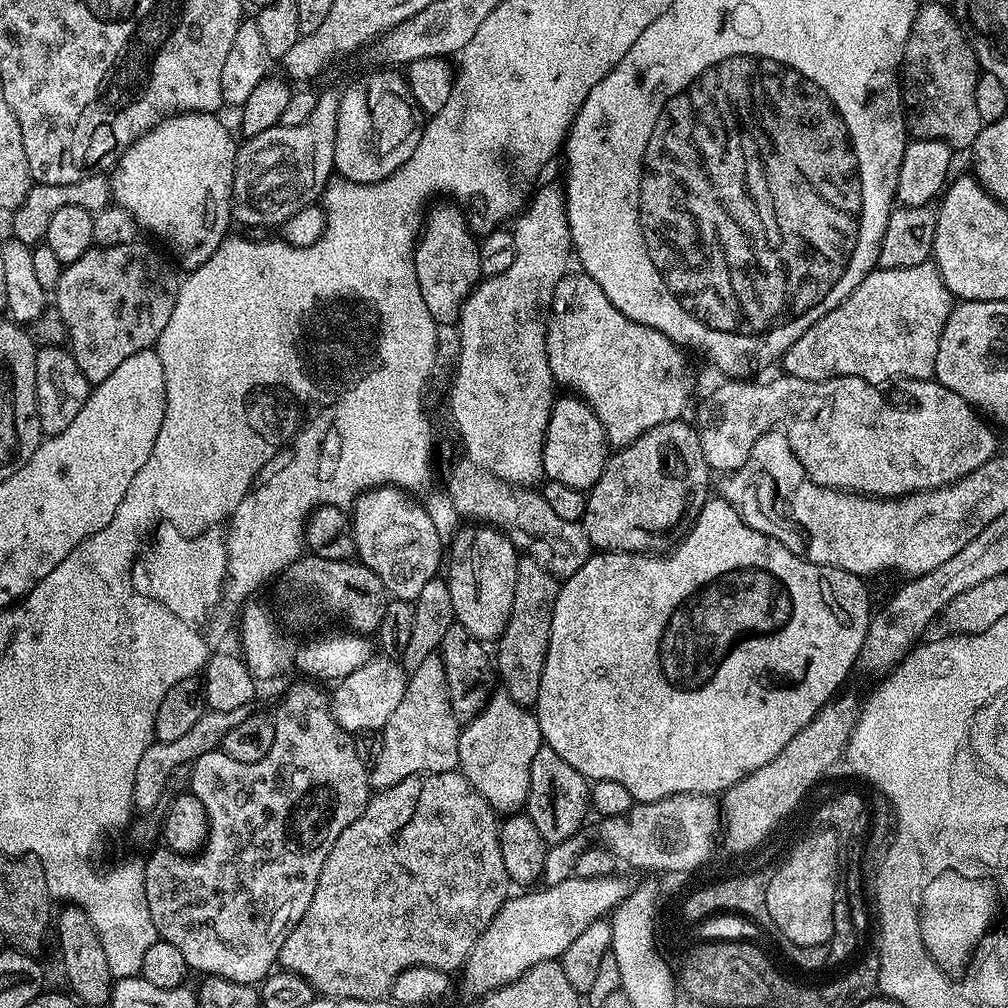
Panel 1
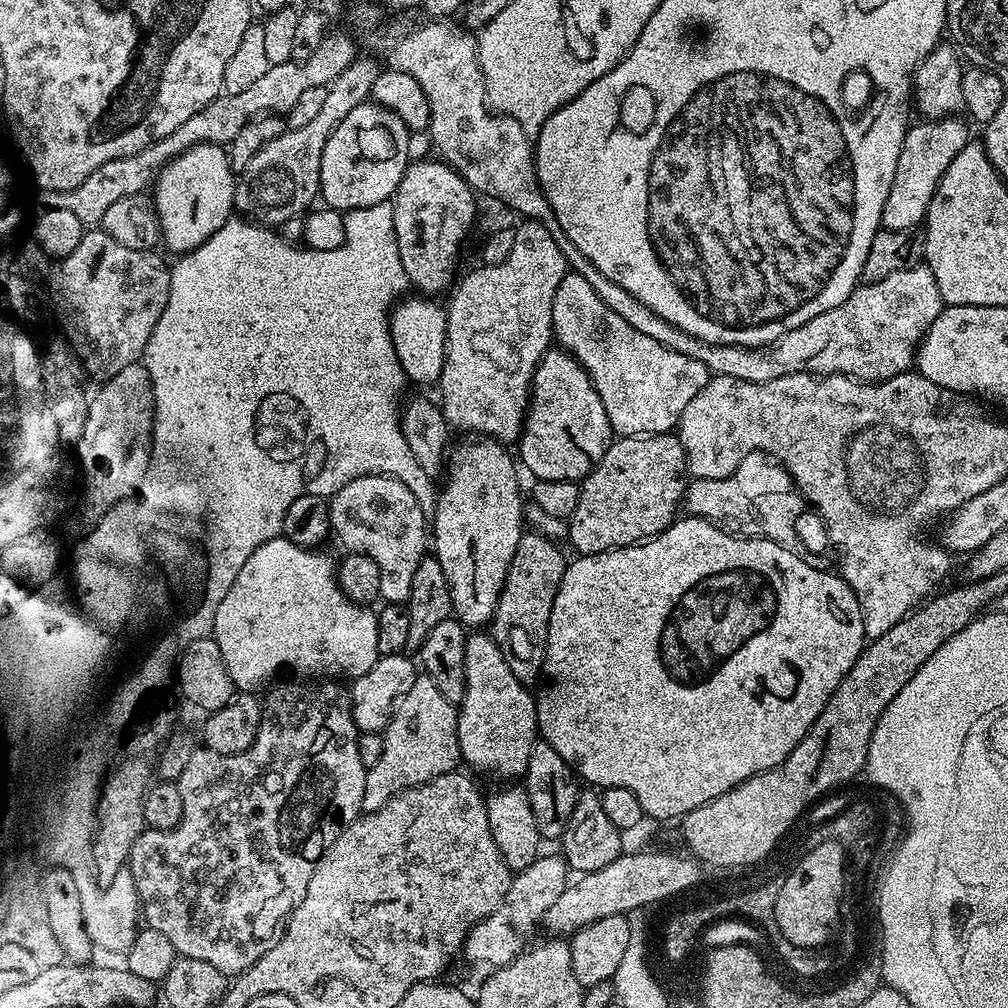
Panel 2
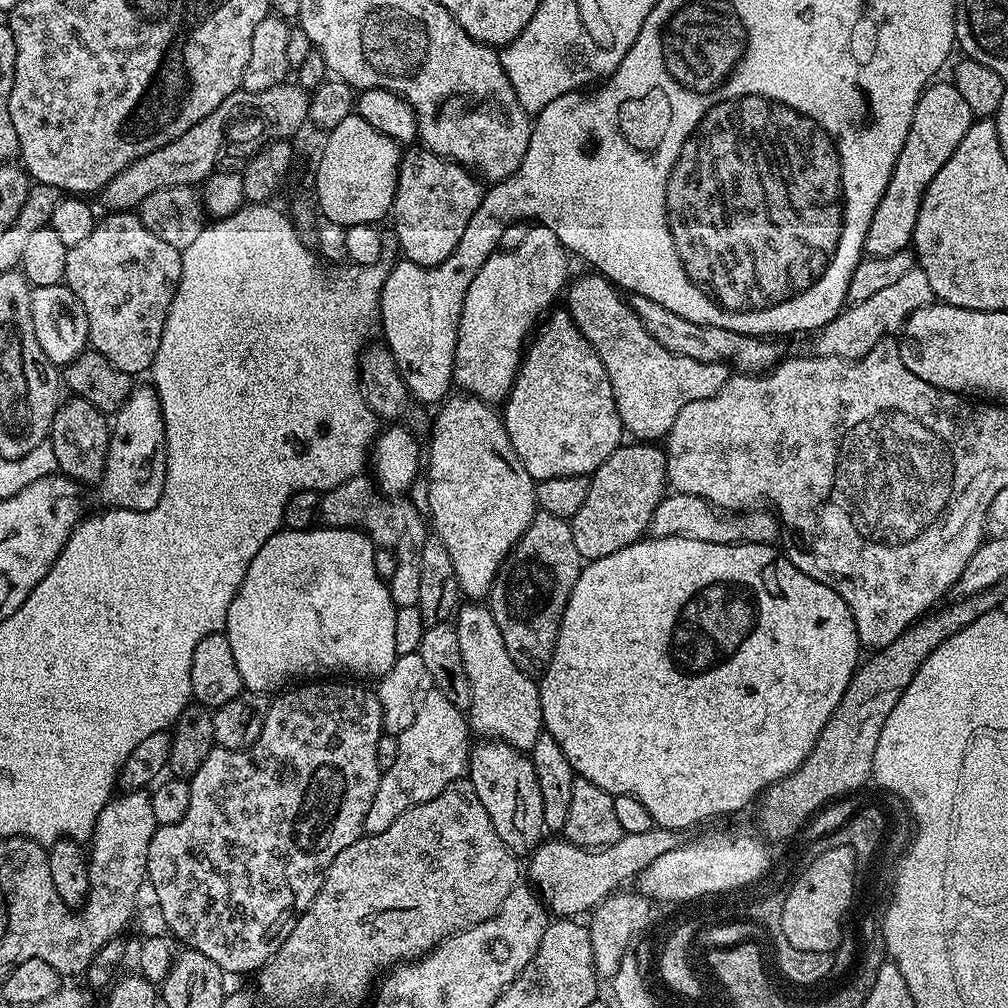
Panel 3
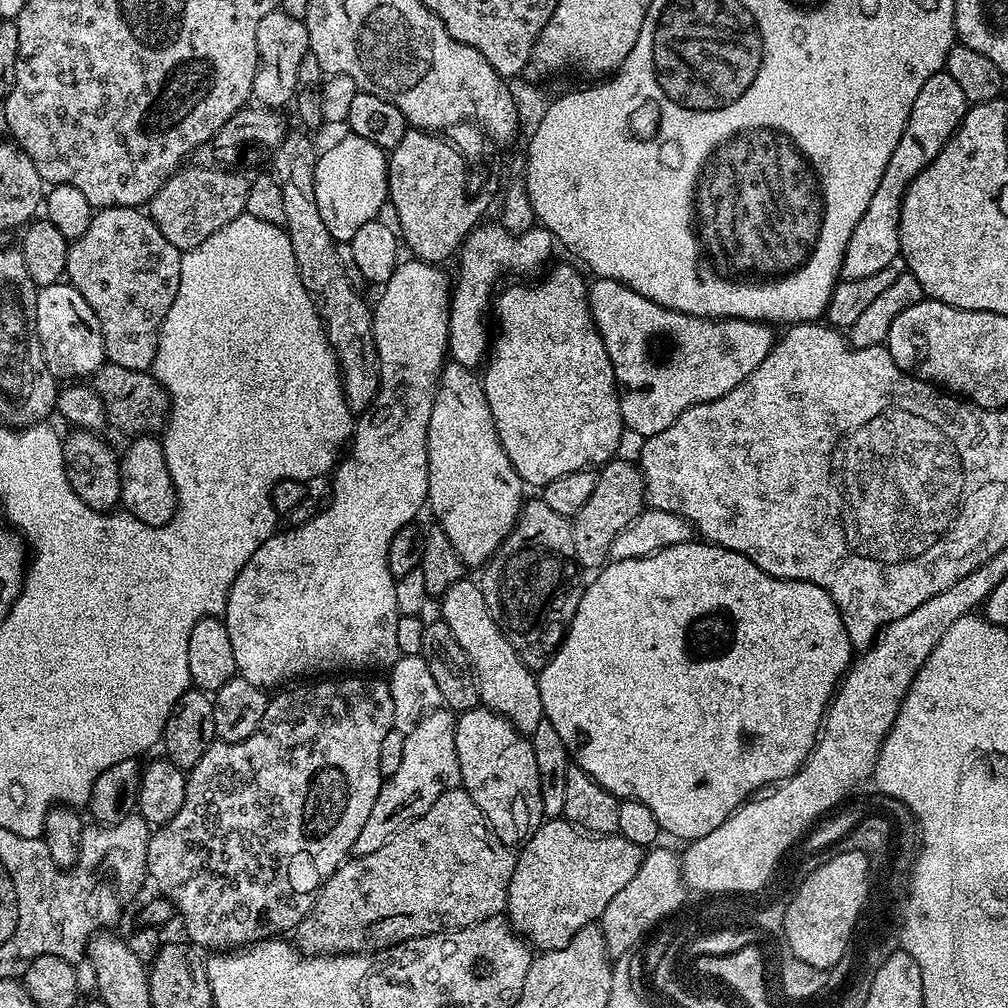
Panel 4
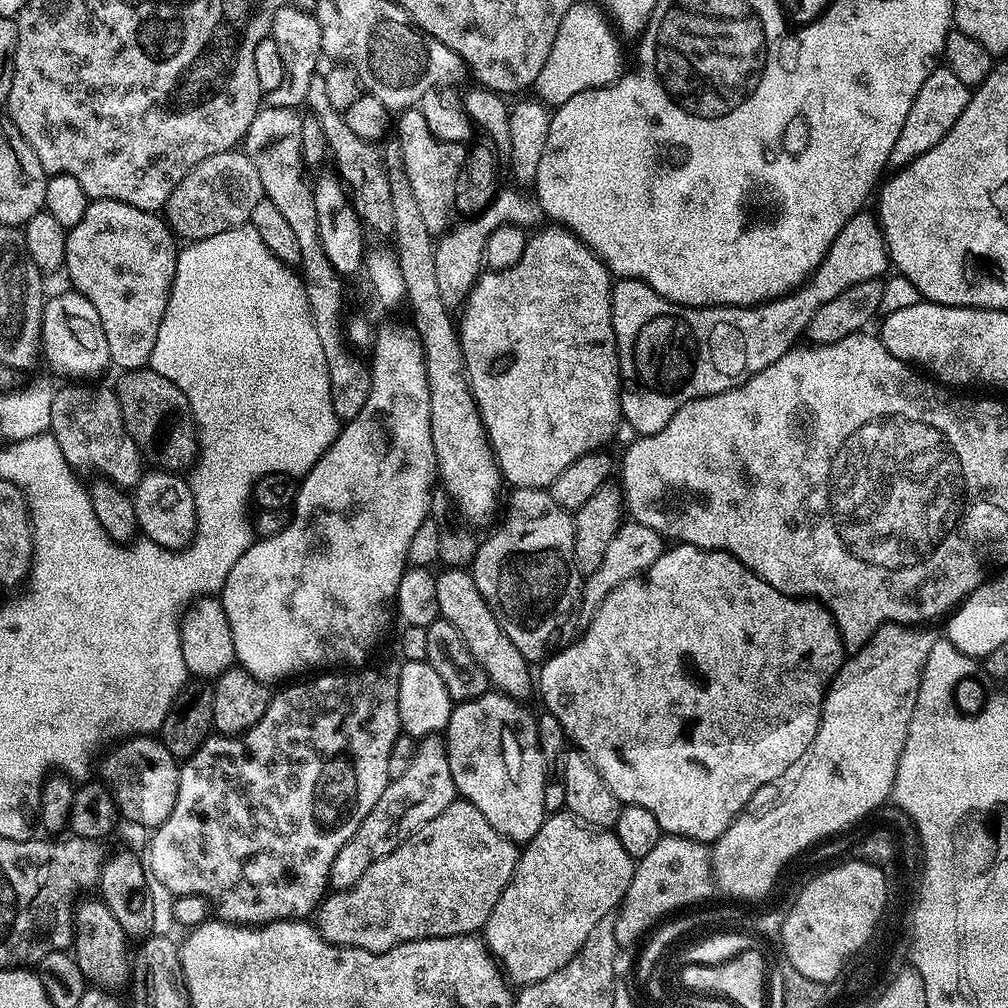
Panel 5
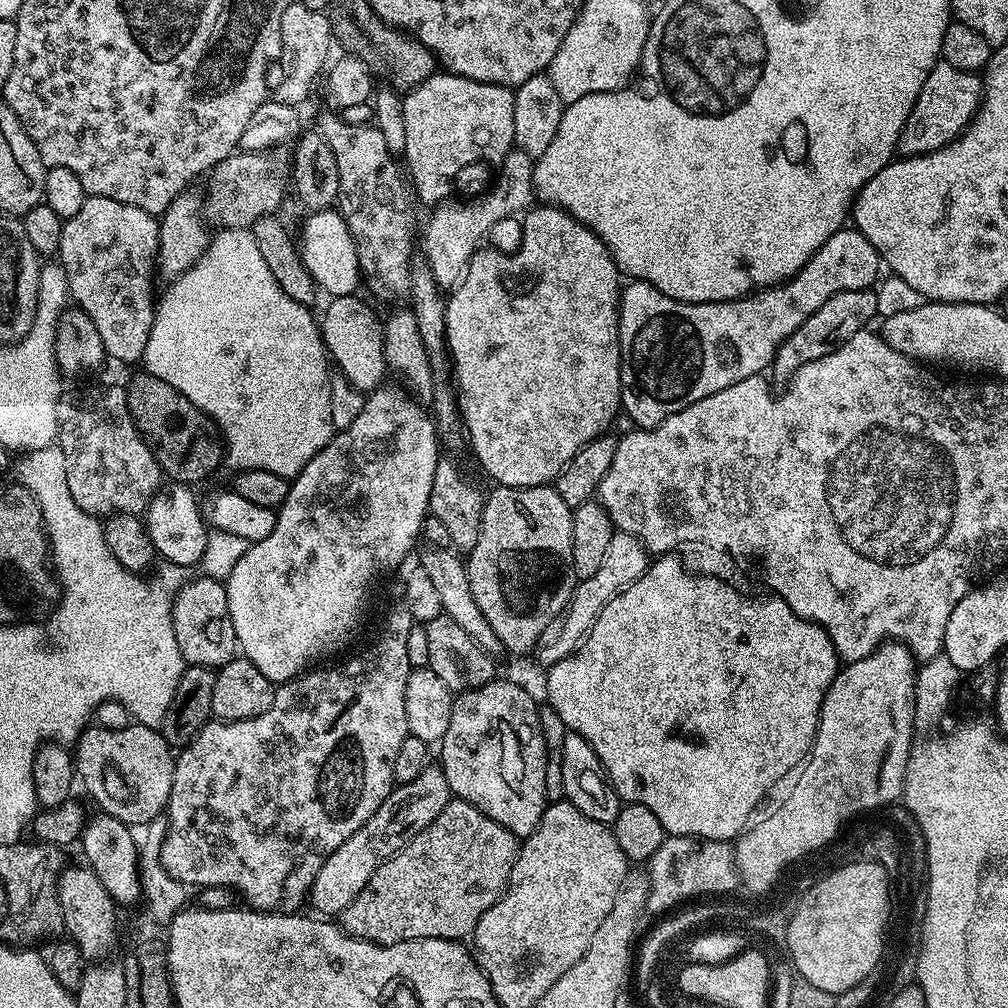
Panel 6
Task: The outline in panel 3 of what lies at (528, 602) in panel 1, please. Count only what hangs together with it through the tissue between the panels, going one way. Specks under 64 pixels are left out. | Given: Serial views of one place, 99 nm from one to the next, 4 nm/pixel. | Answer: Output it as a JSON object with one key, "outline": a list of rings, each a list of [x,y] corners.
{"outline":[[[537,511],[522,538],[509,550],[508,557],[502,562],[492,583],[492,590],[486,597],[486,604],[494,614],[494,622],[498,622],[498,630],[502,630],[502,642],[506,642],[510,658],[514,658],[523,672],[540,674],[548,667],[556,645],[556,631],[560,628],[560,619],[566,610],[570,590],[574,590],[574,582],[578,582],[581,567],[582,561],[578,546],[574,546],[571,523],[541,511]]]}

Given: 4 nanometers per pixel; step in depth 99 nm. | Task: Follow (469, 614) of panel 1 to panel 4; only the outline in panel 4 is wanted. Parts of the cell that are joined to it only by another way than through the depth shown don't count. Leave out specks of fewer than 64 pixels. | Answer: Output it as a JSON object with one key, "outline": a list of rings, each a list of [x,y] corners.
{"outline":[[[445,363],[440,371],[440,384],[434,394],[434,406],[430,410],[426,504],[429,509],[432,507],[432,512],[436,515],[435,523],[444,531],[446,538],[450,538],[450,546],[454,546],[461,564],[469,569],[479,569],[491,560],[520,517],[520,509],[526,500],[524,491],[524,479],[520,477],[518,470],[514,470],[506,450],[502,450],[502,442],[490,414],[490,402],[486,402],[481,377],[473,369],[461,364]]]}

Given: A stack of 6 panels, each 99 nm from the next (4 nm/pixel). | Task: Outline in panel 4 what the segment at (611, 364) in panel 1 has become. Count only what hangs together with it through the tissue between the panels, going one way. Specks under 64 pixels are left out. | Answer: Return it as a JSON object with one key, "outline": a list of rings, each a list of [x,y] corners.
{"outline":[[[593,279],[588,286],[588,301],[598,334],[602,334],[606,354],[610,354],[614,366],[624,426],[638,430],[646,438],[666,430],[687,408],[722,398],[722,394],[734,390],[734,386],[762,366],[762,358],[770,354],[778,339],[771,324],[758,320],[710,320],[707,316],[672,312],[617,280]]]}

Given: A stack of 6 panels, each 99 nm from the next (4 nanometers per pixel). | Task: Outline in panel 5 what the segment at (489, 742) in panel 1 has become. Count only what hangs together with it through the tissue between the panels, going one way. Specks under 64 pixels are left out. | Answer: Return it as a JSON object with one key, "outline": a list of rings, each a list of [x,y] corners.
{"outline":[[[449,568],[441,571],[436,576],[436,601],[440,611],[439,619],[450,622],[458,634],[462,634],[462,642],[478,658],[478,666],[486,670],[488,683],[497,692],[503,692],[504,695],[512,697],[521,702],[527,701],[527,696],[534,692],[534,672],[530,669],[530,662],[506,638],[502,626],[498,626],[498,618],[490,610],[486,598],[478,591],[478,586],[474,582],[471,571],[463,568]]]}

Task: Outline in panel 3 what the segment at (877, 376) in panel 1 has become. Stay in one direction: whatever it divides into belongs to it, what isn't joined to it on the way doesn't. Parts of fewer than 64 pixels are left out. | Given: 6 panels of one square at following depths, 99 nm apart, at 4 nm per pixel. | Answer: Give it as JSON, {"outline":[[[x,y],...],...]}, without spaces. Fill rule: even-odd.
{"outline":[[[919,266],[912,268],[894,286],[886,286],[879,294],[866,298],[866,302],[848,304],[826,327],[815,333],[817,356],[836,356],[840,360],[858,360],[874,350],[874,346],[884,336],[899,333],[907,322],[908,316],[914,314],[919,308],[925,308],[933,303],[934,297],[930,290],[930,278]],[[631,295],[629,304],[635,310],[650,334],[663,349],[703,364],[726,363],[740,374],[763,374],[776,367],[782,359],[782,353],[775,339],[759,336],[742,336],[736,331],[722,330],[721,327],[702,326],[692,323],[681,315],[668,311],[664,306],[646,298],[645,295]]]}

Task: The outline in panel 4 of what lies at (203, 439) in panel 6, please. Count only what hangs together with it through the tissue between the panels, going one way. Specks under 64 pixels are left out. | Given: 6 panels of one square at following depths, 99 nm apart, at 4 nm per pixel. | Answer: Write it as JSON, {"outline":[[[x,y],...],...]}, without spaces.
{"outline":[[[105,362],[91,377],[90,384],[102,402],[107,423],[113,424],[118,431],[125,432],[128,438],[156,434],[165,427],[169,398],[167,390],[151,371],[126,370],[126,366]]]}

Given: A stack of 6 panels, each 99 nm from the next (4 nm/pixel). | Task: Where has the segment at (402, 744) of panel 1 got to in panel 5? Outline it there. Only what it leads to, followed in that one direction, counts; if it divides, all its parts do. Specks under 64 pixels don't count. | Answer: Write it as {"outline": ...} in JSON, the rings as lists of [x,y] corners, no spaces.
{"outline":[[[439,735],[425,736],[416,745],[416,753],[398,778],[388,781],[386,790],[382,790],[382,798],[374,802],[374,810],[362,818],[362,826],[358,826],[356,833],[338,850],[338,858],[334,858],[334,866],[330,877],[333,889],[348,888],[378,858],[386,858],[406,838],[410,838],[430,818],[438,818],[446,806],[450,806],[458,798],[454,786],[454,774],[450,774],[450,758],[448,747]]]}

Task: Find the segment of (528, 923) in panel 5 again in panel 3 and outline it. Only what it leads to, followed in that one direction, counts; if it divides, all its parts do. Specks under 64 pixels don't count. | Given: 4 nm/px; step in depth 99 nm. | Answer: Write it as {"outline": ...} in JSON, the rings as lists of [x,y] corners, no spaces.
{"outline":[[[659,826],[642,834],[625,832],[618,842],[605,848],[583,848],[563,838],[548,839],[537,844],[535,852],[531,853],[526,876],[532,879],[531,887],[544,901],[549,913],[560,918],[580,918],[583,912],[584,915],[591,913],[607,896],[627,885],[624,884],[627,880],[633,881],[649,860],[666,854],[666,850],[674,850],[682,842],[679,831]]]}

